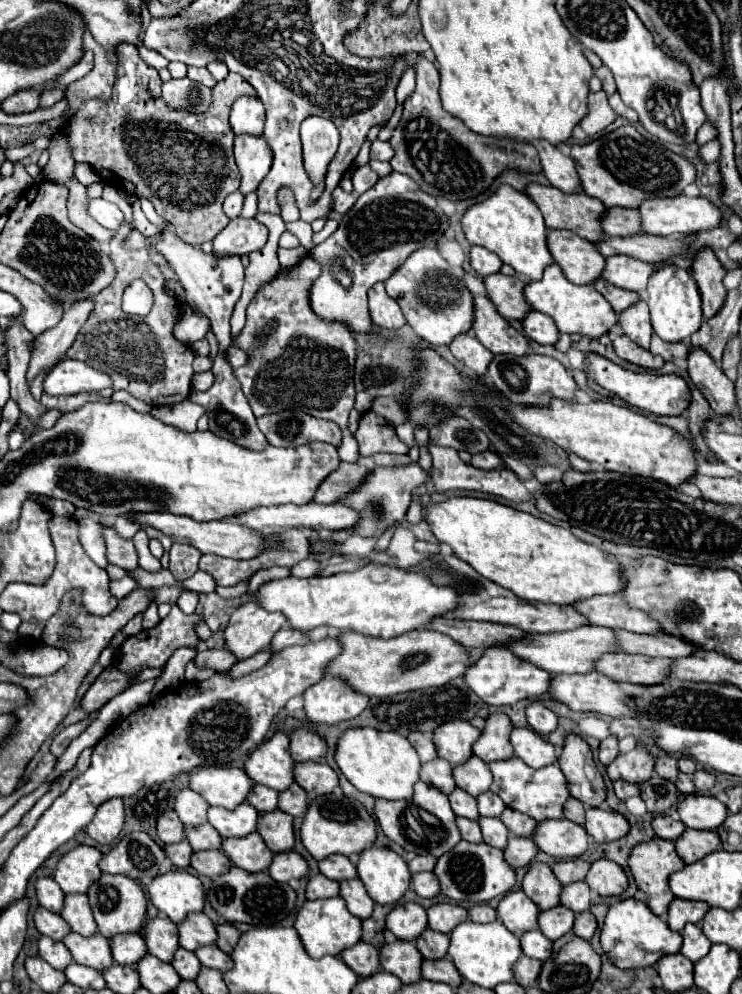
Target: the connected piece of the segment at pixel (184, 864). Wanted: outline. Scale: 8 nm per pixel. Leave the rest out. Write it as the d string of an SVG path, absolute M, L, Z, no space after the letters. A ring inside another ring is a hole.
M182 840L178 844L164 846L164 852L174 866L178 866L178 868L188 868L190 866L190 844L186 844L186 840Z

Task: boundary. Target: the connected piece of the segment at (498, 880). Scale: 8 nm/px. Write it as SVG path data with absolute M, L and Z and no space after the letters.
M460 840L450 852L438 858L434 874L440 880L442 894L446 894L456 902L468 900L472 904L480 904L480 902L488 902L492 898L504 896L516 882L516 874L506 864L502 850L488 846L486 842L472 844L466 840Z

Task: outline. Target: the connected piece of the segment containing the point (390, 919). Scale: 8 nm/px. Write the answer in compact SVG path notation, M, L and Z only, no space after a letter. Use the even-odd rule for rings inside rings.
M416 902L398 904L386 914L386 928L400 940L416 940L426 926L426 910Z

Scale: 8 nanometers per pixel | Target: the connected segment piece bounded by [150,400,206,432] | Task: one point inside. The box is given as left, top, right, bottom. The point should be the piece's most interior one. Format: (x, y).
(185, 415)

